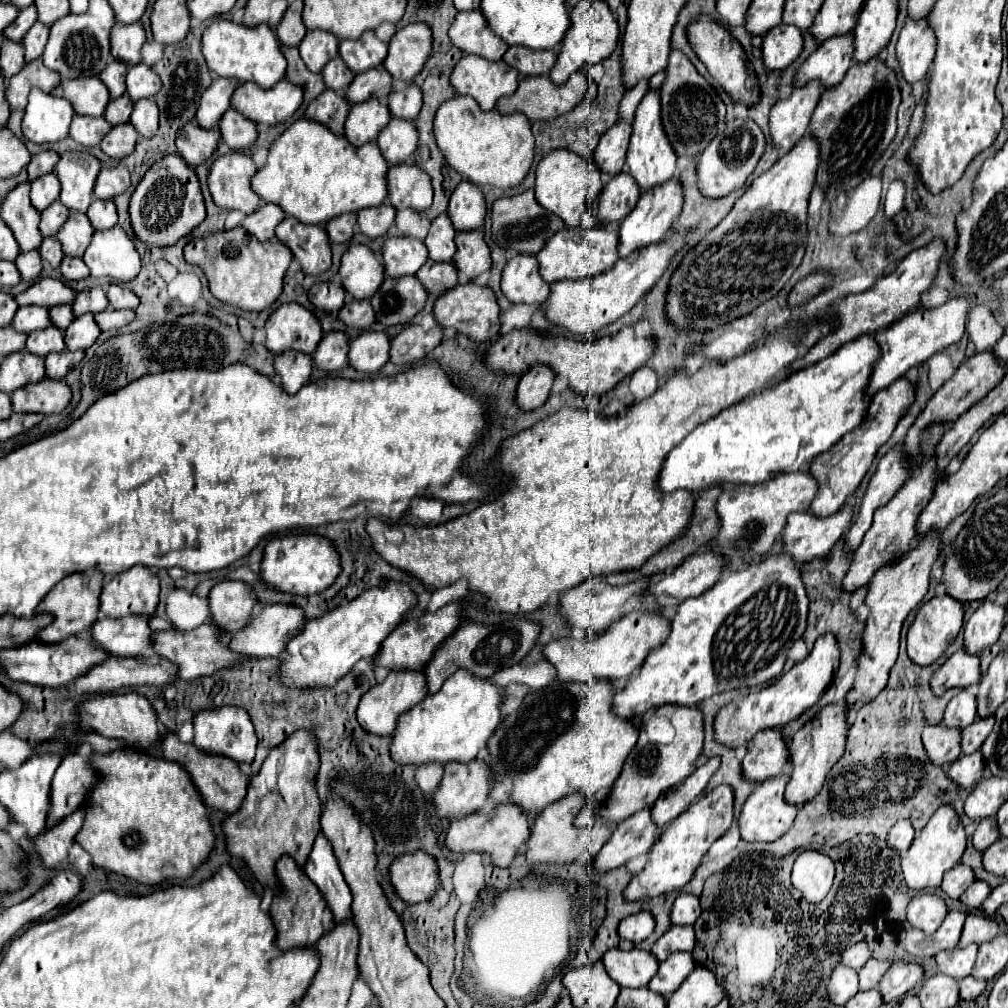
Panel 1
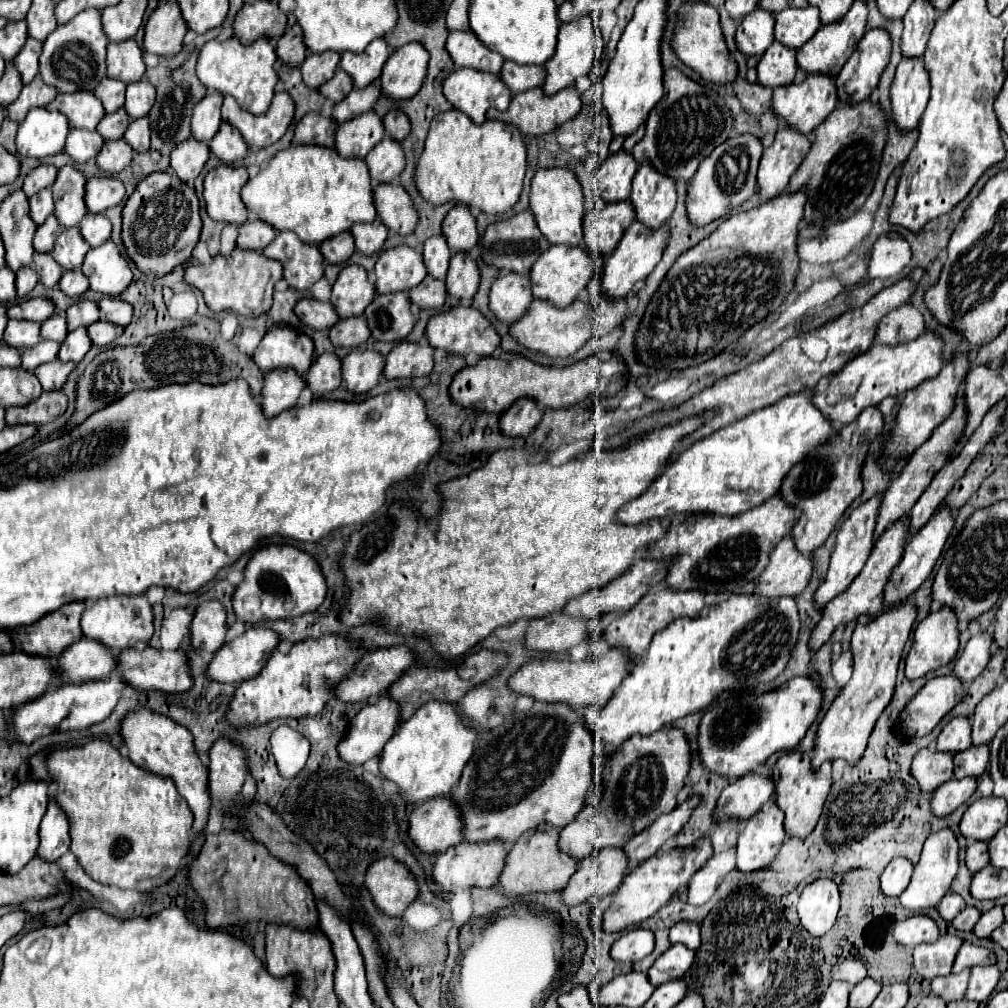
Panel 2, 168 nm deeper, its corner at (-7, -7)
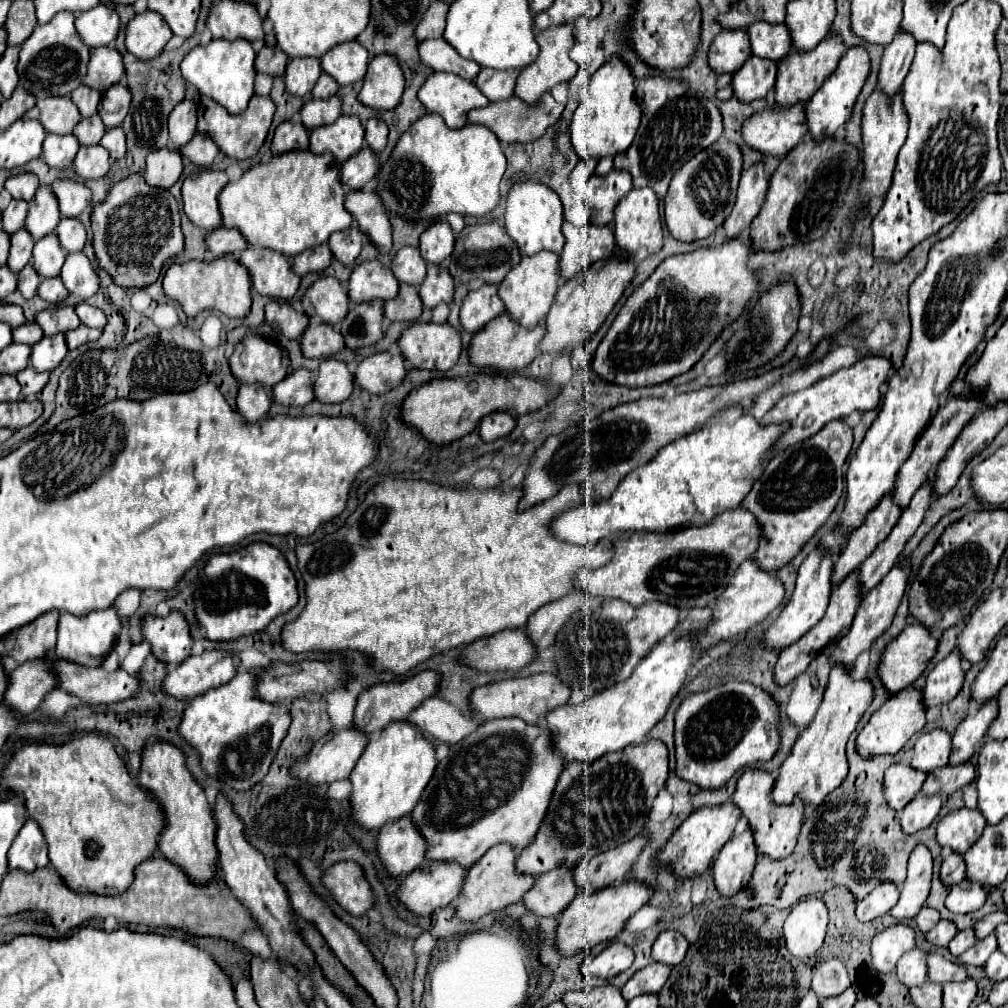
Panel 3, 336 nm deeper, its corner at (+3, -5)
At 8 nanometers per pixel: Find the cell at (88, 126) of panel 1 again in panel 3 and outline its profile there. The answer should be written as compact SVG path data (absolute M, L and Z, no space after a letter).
M48 134L42 144L42 158L52 168L70 168L78 148L80 148L80 142L72 134L68 136Z

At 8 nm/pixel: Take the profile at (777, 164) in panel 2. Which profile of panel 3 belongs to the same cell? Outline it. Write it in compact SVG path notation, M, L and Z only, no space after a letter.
M762 160L742 172L736 206L724 222L726 238L736 238L742 232L746 232L750 228L752 220L758 216L758 212L764 204L766 192L768 192L768 184L770 184L770 178L768 178L764 166L766 166L766 162Z

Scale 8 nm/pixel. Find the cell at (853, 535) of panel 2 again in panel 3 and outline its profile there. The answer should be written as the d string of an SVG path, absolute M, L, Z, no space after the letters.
M822 546L814 548L814 552L810 552L806 556L806 560L802 562L800 570L798 570L798 580L796 580L796 590L790 598L790 602L786 604L786 608L782 610L782 614L778 616L778 620L764 632L764 644L772 650L780 650L786 648L790 644L794 644L796 640L800 640L812 626L818 624L818 620L824 616L828 602L830 602L830 594L832 594L832 566L836 562L838 554L832 550L826 550Z

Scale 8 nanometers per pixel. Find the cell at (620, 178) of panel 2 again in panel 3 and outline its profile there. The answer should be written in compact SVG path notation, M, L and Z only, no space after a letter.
M612 168L604 176L594 174L588 182L588 196L586 196L586 204L590 206L590 220L594 224L612 222L618 200L624 194L628 194L630 188L632 178L628 176L628 172L616 172L616 168Z

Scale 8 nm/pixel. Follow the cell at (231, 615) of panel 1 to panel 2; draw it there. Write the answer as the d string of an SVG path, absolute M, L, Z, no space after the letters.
M198 602L190 622L190 646L204 658L210 658L222 644L226 634L226 612L220 602Z

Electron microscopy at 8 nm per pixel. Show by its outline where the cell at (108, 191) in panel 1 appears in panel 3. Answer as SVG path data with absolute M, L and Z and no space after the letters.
M56 180L52 184L52 190L58 198L64 218L78 218L82 210L92 202L92 190L78 180Z

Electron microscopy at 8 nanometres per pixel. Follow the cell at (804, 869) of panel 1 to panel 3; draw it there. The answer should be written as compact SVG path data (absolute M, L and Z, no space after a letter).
M806 898L792 906L784 922L784 938L788 950L796 958L812 956L824 942L828 924L826 904L818 898Z

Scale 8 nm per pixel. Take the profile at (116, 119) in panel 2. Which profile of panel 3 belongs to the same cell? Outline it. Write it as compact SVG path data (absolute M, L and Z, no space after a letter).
M92 116L92 118L82 118L80 124L74 128L74 136L78 138L78 142L82 146L90 146L90 144L98 144L104 136L104 122L100 120L100 116Z

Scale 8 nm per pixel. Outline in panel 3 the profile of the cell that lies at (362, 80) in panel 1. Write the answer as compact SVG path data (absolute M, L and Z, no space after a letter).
M336 94L328 100L308 100L302 108L302 122L308 130L324 126L324 124L332 124L340 118L342 114L342 98Z

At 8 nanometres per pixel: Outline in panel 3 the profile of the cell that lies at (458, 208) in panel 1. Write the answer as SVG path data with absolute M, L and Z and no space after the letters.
M438 220L430 228L426 228L420 236L420 252L422 258L430 264L442 264L452 256L452 248L456 244L454 232L448 220Z

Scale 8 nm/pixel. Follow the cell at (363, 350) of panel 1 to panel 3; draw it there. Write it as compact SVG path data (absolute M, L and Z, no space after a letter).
M336 358L324 360L316 372L314 390L320 402L328 402L328 404L344 402L354 390L352 370L342 360Z

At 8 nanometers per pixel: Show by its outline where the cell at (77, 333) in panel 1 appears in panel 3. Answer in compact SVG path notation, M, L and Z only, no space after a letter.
M56 334L56 336L50 336L50 338L42 338L40 342L36 342L32 346L32 366L38 370L38 372L44 372L44 370L54 370L58 368L58 364L64 360L68 352L68 344L64 340L64 334Z

